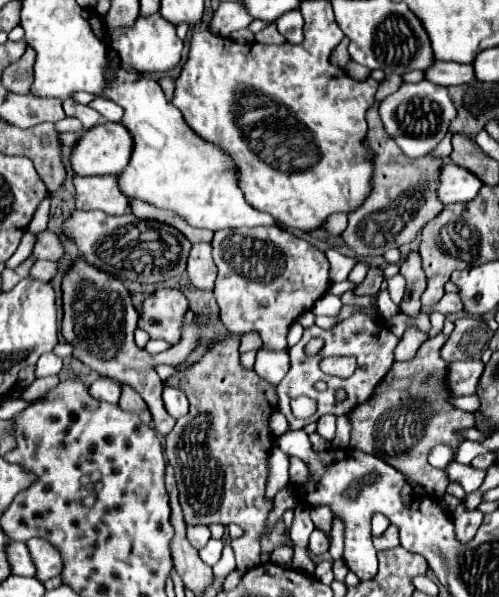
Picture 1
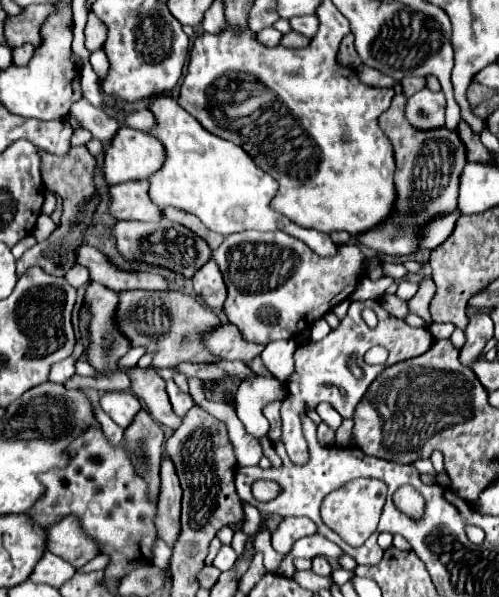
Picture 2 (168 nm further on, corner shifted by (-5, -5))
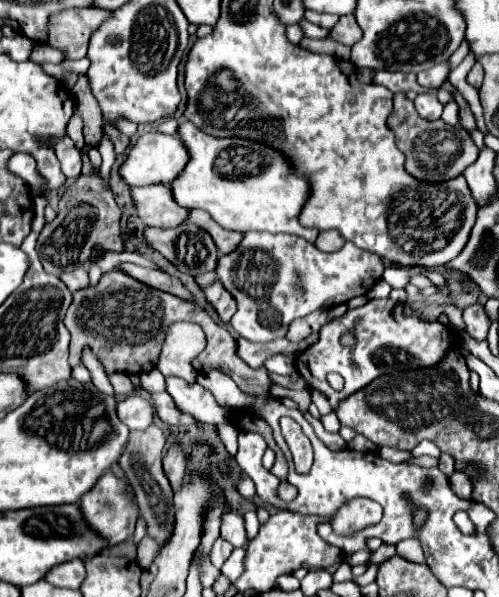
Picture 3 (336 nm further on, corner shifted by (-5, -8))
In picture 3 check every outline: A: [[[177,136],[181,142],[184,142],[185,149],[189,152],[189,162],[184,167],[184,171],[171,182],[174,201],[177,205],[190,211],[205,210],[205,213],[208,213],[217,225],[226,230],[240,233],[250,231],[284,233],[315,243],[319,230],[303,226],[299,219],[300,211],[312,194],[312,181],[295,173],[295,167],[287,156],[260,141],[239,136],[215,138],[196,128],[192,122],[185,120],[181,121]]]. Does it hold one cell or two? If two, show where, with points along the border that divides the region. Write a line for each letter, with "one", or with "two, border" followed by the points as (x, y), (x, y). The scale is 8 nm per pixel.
A: one

